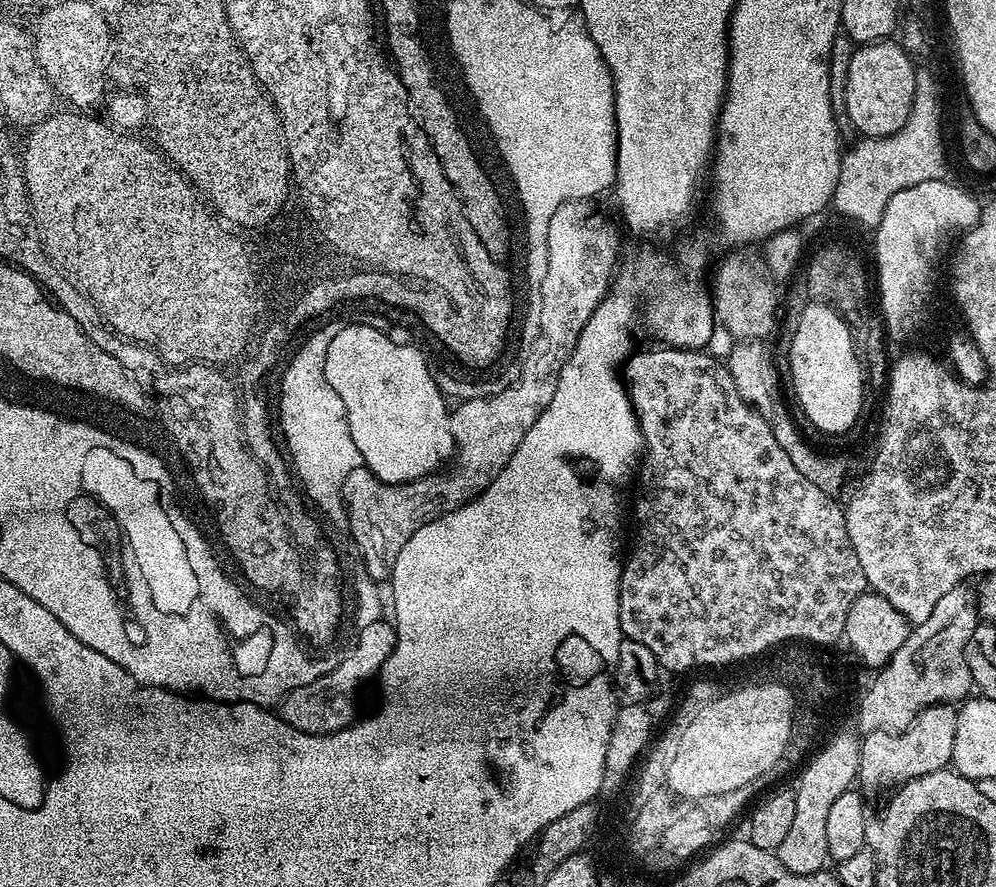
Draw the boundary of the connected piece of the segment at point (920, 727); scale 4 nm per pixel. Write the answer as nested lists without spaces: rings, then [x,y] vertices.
[[[932,704],[924,708],[905,732],[870,732],[860,740],[858,788],[865,797],[887,793],[919,776],[948,768],[954,754],[954,729],[957,709],[950,704]]]

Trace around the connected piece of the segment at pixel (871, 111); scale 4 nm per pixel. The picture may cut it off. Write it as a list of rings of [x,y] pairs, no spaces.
[[[885,38],[872,44],[861,44],[848,60],[848,77],[844,80],[844,112],[864,138],[894,134],[906,122],[910,106],[914,102],[917,65],[912,64],[913,57],[894,41],[895,39]]]

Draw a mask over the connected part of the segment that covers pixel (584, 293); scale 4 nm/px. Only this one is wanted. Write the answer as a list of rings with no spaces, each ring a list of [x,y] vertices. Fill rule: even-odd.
[[[573,198],[565,200],[562,206],[558,206],[558,210],[554,210],[554,218],[550,218],[550,230],[548,231],[546,278],[542,278],[542,290],[540,291],[542,318],[538,334],[530,346],[528,356],[524,359],[520,377],[510,387],[481,400],[466,400],[455,405],[457,408],[454,408],[450,416],[452,436],[456,439],[454,459],[451,463],[443,470],[412,480],[409,484],[387,484],[363,466],[357,466],[354,470],[350,470],[350,474],[346,474],[346,482],[342,482],[344,508],[348,511],[351,533],[354,534],[354,542],[358,546],[371,580],[384,582],[391,577],[394,562],[402,546],[410,542],[414,530],[476,499],[481,492],[486,490],[486,486],[493,484],[498,474],[502,474],[506,462],[510,462],[514,450],[518,450],[522,438],[526,438],[526,430],[530,430],[530,426],[534,426],[542,410],[550,406],[550,398],[554,398],[554,390],[558,386],[562,366],[566,366],[578,342],[578,334],[582,332],[582,326],[608,295],[614,273],[618,268],[616,255],[620,252],[620,236],[602,217],[595,216],[588,204],[591,203],[587,199]]]

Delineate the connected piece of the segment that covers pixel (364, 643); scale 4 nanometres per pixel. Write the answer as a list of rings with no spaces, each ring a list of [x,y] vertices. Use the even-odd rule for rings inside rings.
[[[381,618],[378,622],[370,622],[364,627],[362,634],[357,638],[356,644],[330,674],[310,682],[306,686],[298,686],[298,690],[290,690],[281,698],[278,705],[278,714],[294,730],[302,730],[311,736],[325,736],[348,727],[357,719],[356,699],[360,696],[360,687],[368,679],[375,677],[380,668],[390,658],[396,645],[396,630],[387,619]]]

